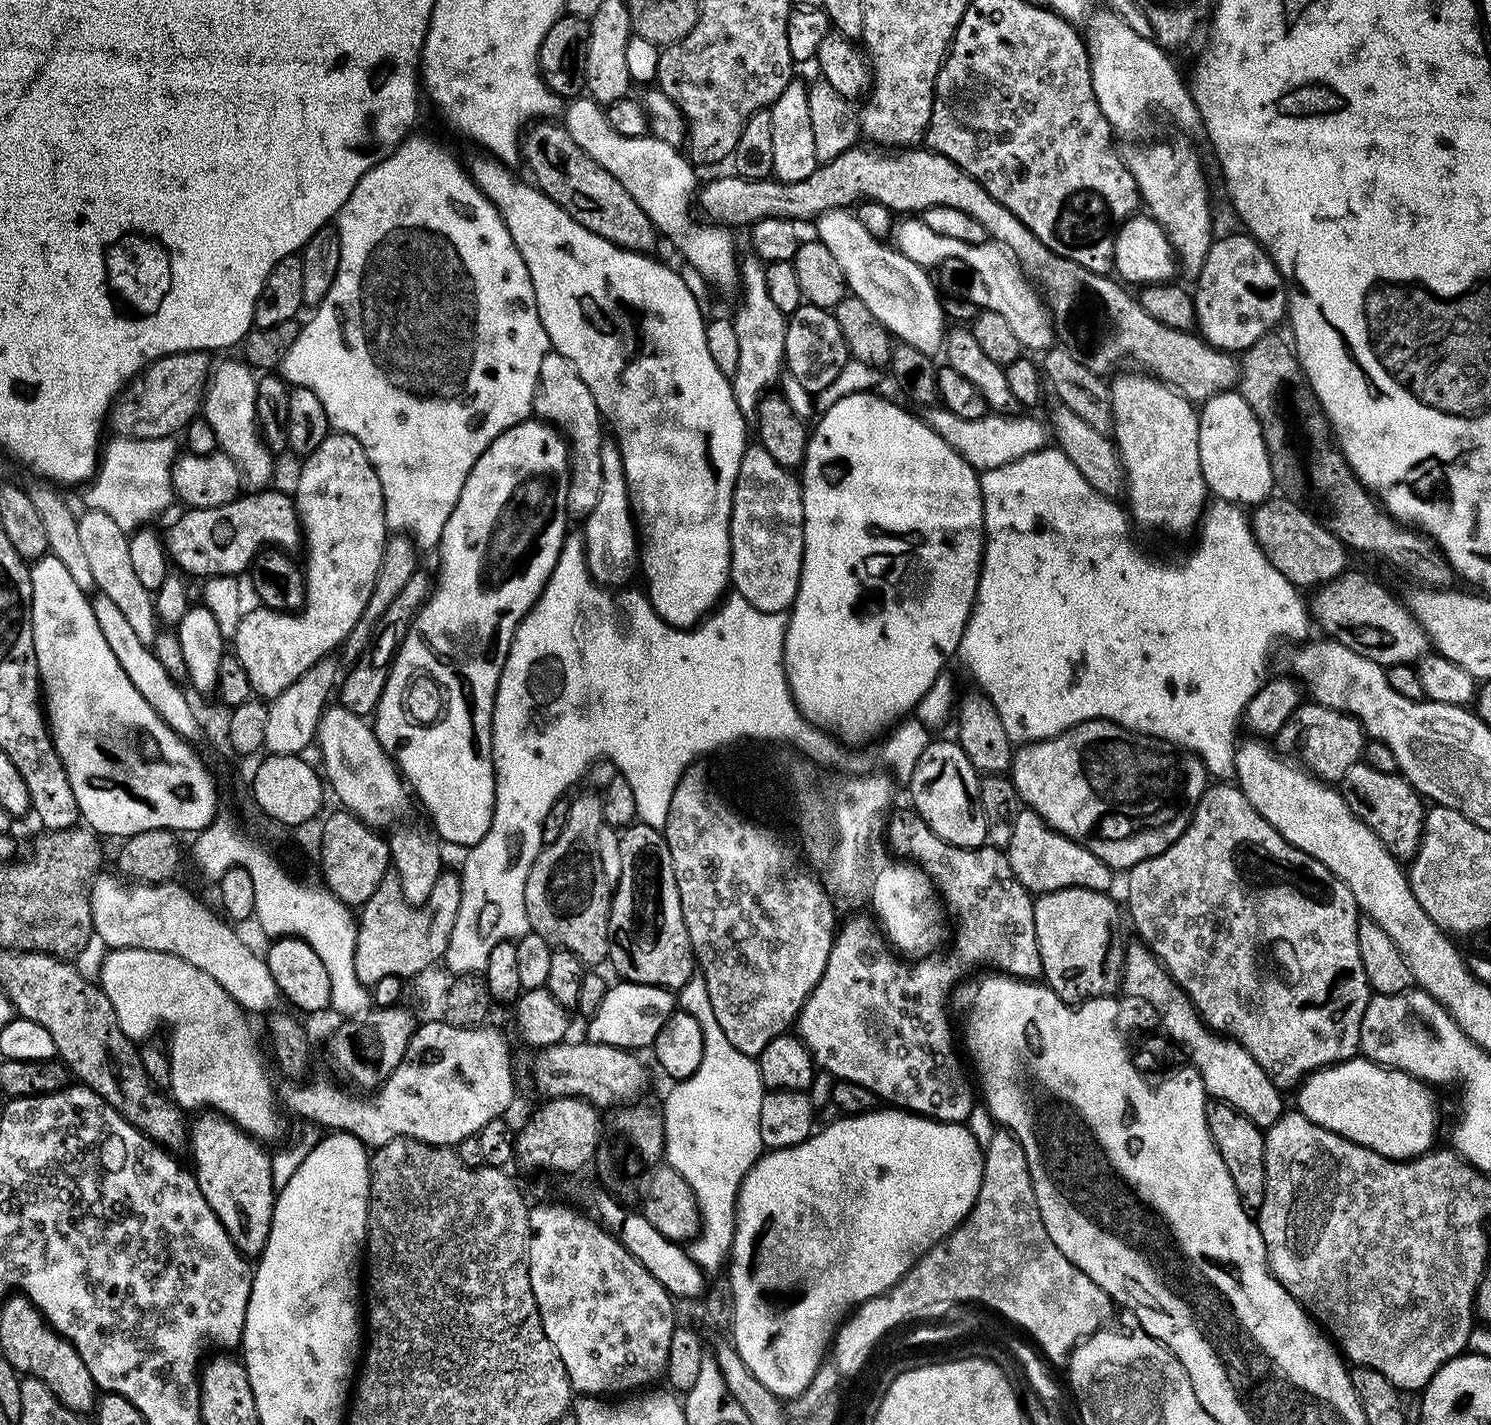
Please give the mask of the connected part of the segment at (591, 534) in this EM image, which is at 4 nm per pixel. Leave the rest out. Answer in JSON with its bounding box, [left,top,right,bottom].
[583,442,638,586]

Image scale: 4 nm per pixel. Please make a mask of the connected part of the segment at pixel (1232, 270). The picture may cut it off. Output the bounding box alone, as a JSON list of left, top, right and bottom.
[1194,235,1288,354]

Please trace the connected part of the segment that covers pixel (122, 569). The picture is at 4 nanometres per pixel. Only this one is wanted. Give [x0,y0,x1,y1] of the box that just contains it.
[77,510,158,646]

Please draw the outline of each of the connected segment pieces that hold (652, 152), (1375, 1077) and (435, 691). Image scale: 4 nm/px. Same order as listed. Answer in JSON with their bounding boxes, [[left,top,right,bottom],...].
[[562,98,739,291],[1295,1058,1436,1160],[374,418,570,850]]

